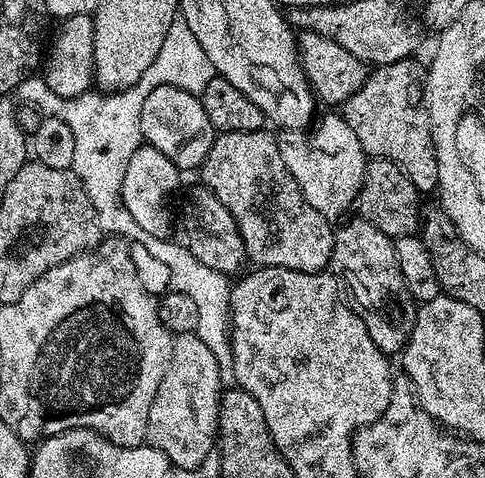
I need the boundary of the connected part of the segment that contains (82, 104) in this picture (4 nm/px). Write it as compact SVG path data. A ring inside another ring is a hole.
M175 19L172 27L168 27L168 35L164 35L160 55L152 59L152 67L148 67L148 71L144 71L144 75L140 75L140 79L136 79L132 87L117 90L115 97L118 98L115 101L110 98L113 96L99 95L94 91L73 100L61 98L48 87L41 75L24 78L18 85L16 97L23 105L34 105L45 116L59 117L70 123L76 137L76 155L72 168L78 174L84 191L88 191L88 199L92 199L92 211L96 211L96 219L100 219L103 234L129 239L134 243L139 241L144 248L151 249L155 259L170 272L169 288L175 293L189 295L196 302L196 307L200 311L198 337L204 339L207 347L212 347L212 355L216 355L220 367L223 386L230 387L235 384L234 364L230 358L231 278L220 271L212 271L212 267L204 267L204 263L200 263L200 259L196 259L196 255L192 255L192 251L186 248L185 244L157 241L147 226L136 223L136 219L128 215L128 207L122 202L124 173L128 171L128 159L132 159L138 146L143 144L138 115L132 111L132 106L135 110L144 107L148 91L161 85L180 87L184 91L200 95L215 76L208 55L204 55L204 47L200 47L200 42L196 40L196 35L192 35L188 23ZM74 105L78 108L75 113Z

